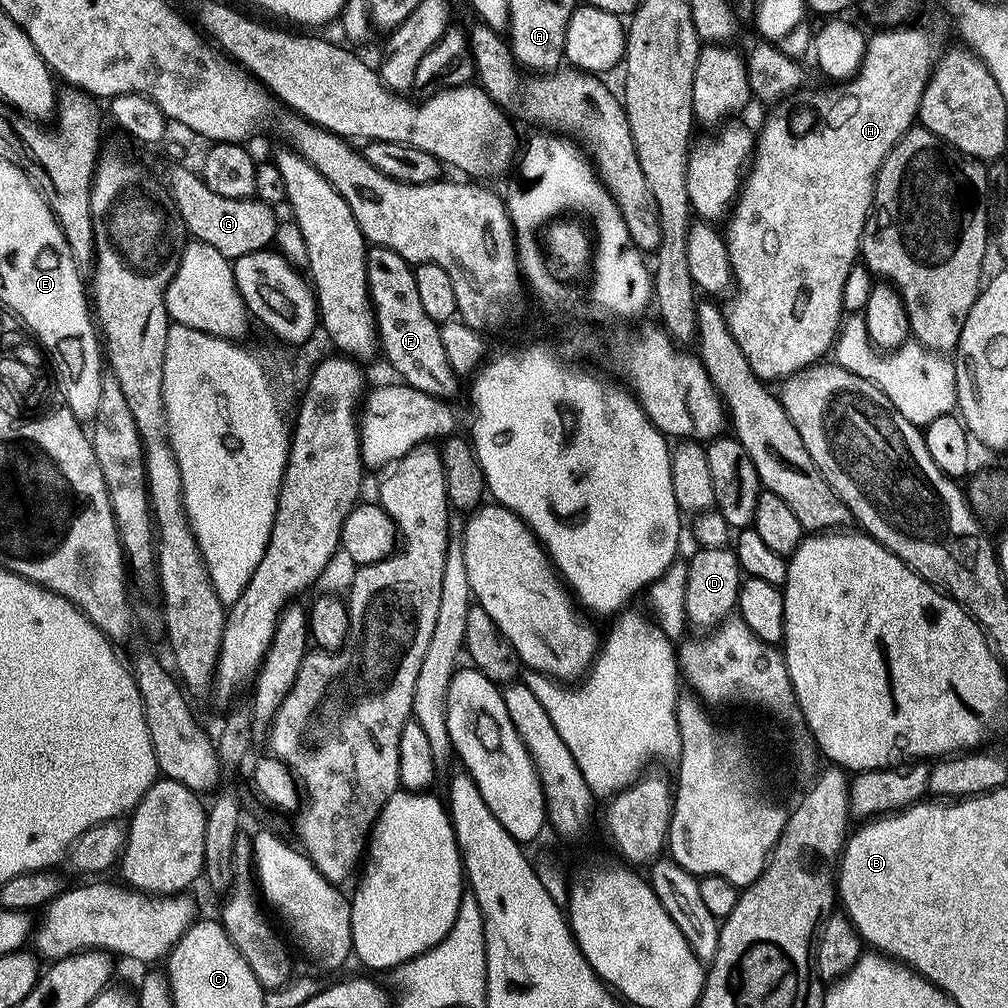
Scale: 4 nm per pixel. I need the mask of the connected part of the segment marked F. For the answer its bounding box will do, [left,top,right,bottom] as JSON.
[368,248,460,398]

